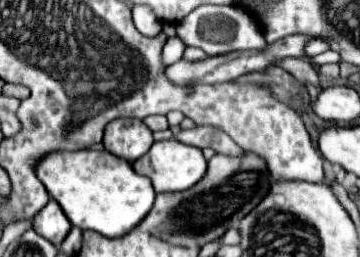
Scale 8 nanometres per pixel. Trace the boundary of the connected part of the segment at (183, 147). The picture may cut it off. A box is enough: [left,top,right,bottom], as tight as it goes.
[132,139,206,193]

